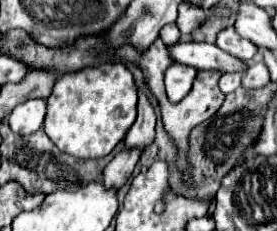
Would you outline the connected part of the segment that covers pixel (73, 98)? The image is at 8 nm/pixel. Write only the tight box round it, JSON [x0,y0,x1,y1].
[43,63,137,159]

